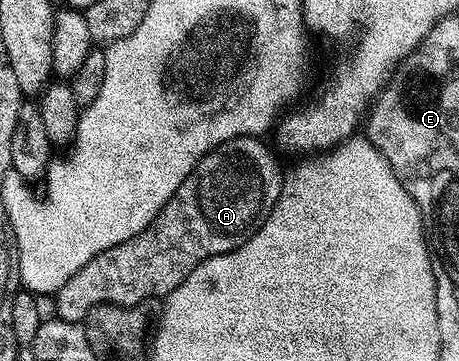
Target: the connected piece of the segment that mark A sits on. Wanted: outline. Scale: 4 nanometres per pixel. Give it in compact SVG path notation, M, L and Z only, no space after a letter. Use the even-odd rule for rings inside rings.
M238 136L229 142L219 144L209 154L205 154L197 162L197 166L177 186L173 198L165 202L165 206L137 234L128 240L122 240L117 246L105 250L94 256L69 282L59 284L59 293L55 296L54 315L65 322L74 324L86 321L88 312L99 304L116 304L117 306L133 306L142 300L155 300L165 298L185 278L189 278L192 270L201 262L234 248L240 248L250 236L259 231L259 227L267 220L267 215L273 210L277 198L281 194L285 176L279 173L279 164L275 156L263 145L262 139L253 136Z

